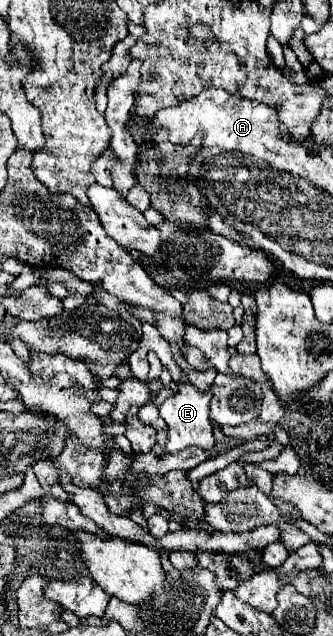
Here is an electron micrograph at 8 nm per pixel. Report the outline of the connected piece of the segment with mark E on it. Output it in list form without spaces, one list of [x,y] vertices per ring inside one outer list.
[[[183,372],[185,382],[177,388],[177,392],[165,400],[159,408],[161,418],[167,422],[169,426],[169,440],[167,440],[167,448],[169,452],[179,452],[183,446],[203,446],[203,448],[211,448],[215,446],[215,438],[213,438],[213,424],[209,418],[209,390],[201,392],[197,390],[191,380],[189,374]]]

